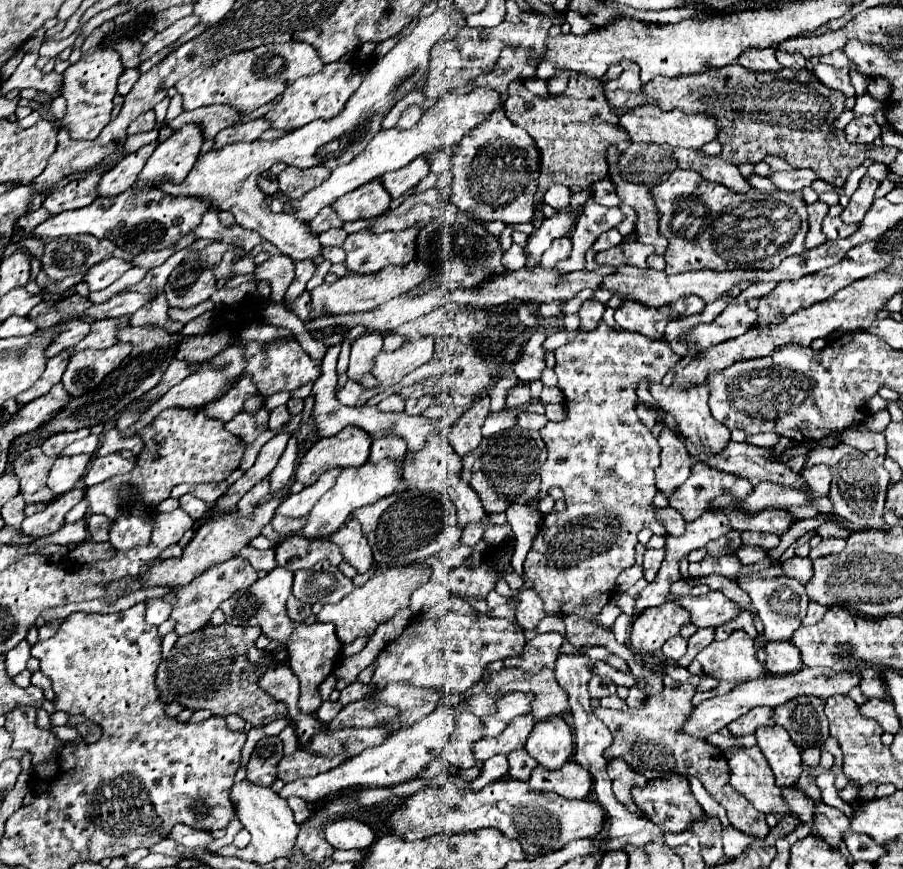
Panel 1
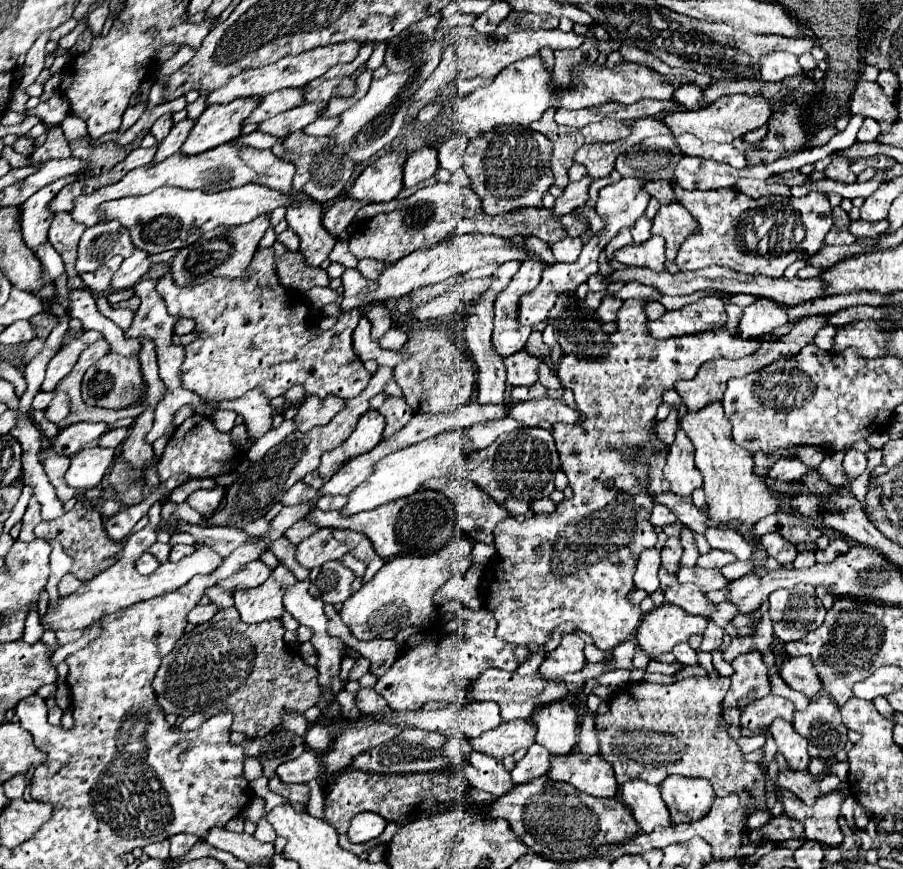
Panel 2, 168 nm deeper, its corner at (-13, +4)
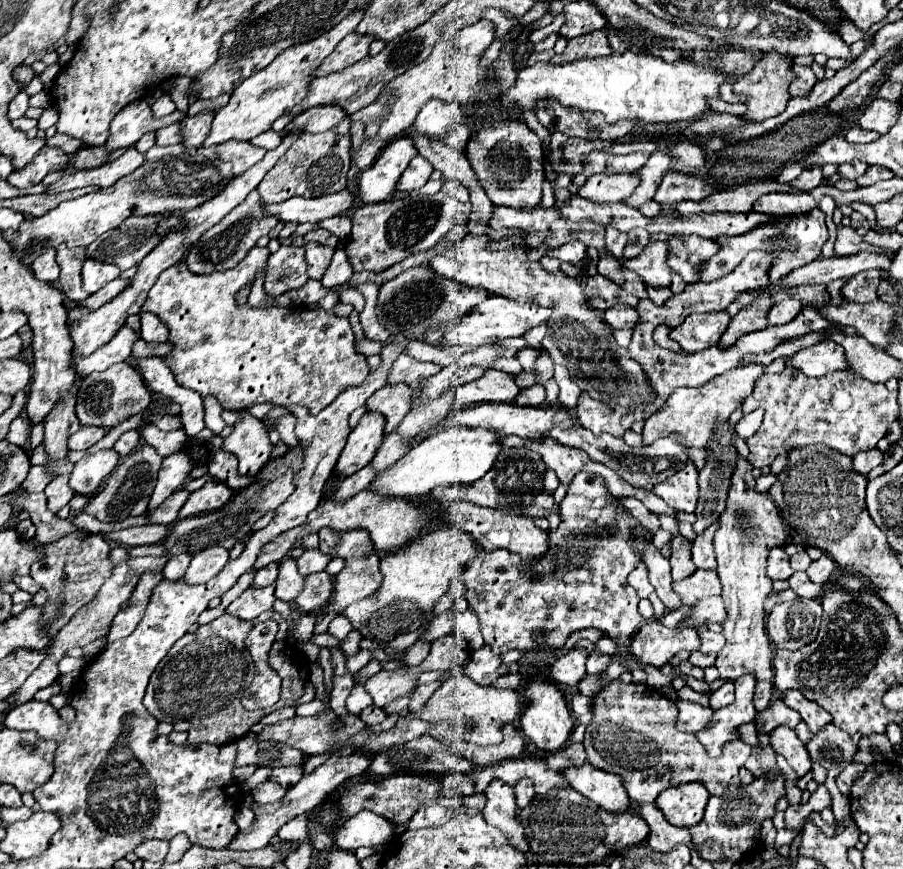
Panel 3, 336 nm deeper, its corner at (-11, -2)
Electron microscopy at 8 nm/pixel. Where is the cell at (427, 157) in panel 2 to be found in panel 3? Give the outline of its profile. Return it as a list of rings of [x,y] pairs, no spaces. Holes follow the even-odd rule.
[[[416,155],[416,157],[410,161],[408,169],[402,173],[402,177],[398,179],[396,191],[408,193],[408,191],[420,189],[420,187],[430,179],[430,173],[432,173],[432,165],[430,165],[422,155]]]

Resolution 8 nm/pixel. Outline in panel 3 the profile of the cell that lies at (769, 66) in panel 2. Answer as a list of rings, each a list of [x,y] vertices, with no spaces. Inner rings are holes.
[[[794,65],[794,73],[798,77],[790,83],[788,91],[792,97],[806,97],[812,91],[812,87],[816,85],[818,77],[810,67],[802,67],[802,65]]]

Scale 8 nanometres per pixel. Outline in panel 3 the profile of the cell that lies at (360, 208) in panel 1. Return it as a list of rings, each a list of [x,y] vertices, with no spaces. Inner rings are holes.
[[[406,135],[396,137],[382,149],[374,165],[360,175],[360,197],[364,203],[380,203],[392,197],[396,181],[416,155],[414,141]]]

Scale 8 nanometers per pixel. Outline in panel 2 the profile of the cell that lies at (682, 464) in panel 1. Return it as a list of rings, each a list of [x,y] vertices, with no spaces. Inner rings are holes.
[[[678,431],[670,445],[664,477],[670,481],[670,491],[676,495],[692,495],[694,489],[702,487],[702,475],[694,463],[692,441],[684,431]]]

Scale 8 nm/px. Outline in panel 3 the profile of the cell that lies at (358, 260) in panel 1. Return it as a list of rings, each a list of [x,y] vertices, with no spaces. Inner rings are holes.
[[[444,193],[388,199],[382,203],[364,205],[352,215],[352,233],[346,241],[348,261],[354,271],[382,273],[404,257],[434,247],[446,235],[446,231],[456,225],[458,211],[460,203]]]

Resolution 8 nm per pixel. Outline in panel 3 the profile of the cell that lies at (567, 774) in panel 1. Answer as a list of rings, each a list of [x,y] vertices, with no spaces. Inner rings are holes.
[[[586,763],[582,767],[568,767],[560,773],[570,781],[572,789],[580,791],[584,797],[594,801],[604,811],[622,813],[630,807],[630,797],[620,777],[614,777],[614,773],[594,769]]]

